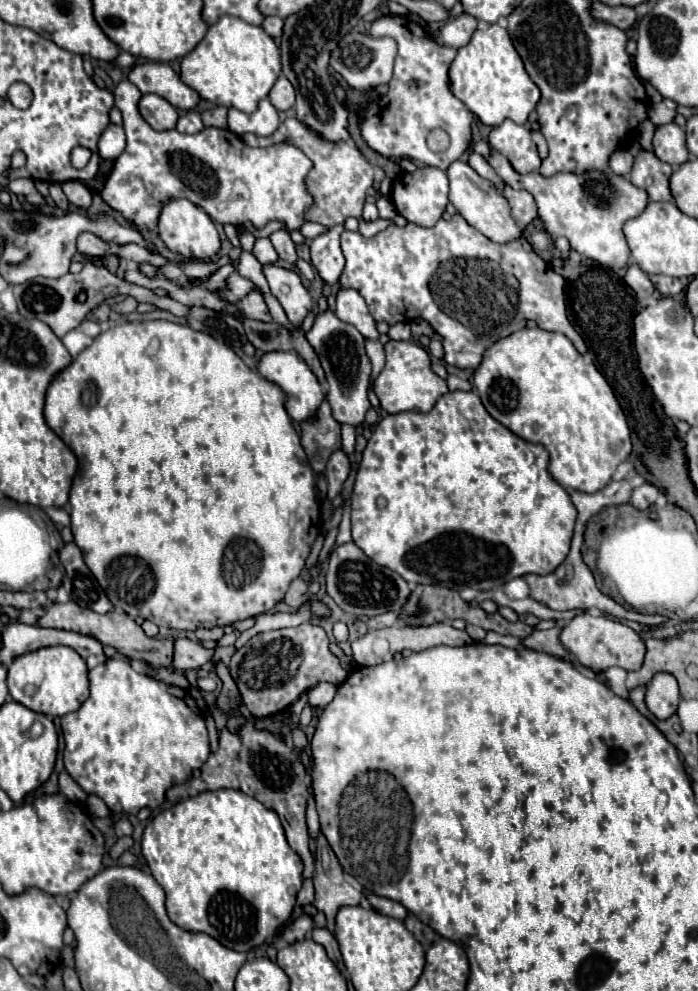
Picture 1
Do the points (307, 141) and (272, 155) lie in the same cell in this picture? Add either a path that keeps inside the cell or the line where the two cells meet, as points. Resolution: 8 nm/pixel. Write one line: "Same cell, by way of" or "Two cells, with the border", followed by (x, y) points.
Two cells, with the border (241, 137), (245, 144), (252, 147), (267, 147), (284, 142), (297, 145), (297, 148), (300, 148), (313, 163), (313, 167), (305, 178), (305, 185)

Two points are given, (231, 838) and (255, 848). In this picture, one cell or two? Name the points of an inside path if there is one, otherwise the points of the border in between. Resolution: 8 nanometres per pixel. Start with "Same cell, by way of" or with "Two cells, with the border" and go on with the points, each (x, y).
Same cell, by way of (245, 838)

